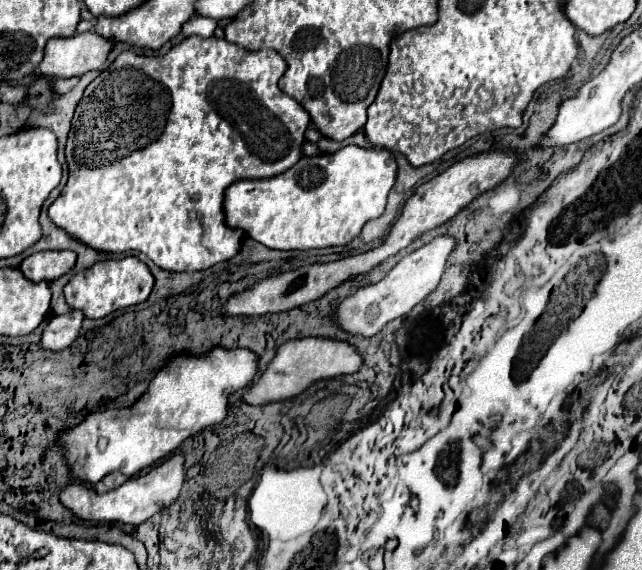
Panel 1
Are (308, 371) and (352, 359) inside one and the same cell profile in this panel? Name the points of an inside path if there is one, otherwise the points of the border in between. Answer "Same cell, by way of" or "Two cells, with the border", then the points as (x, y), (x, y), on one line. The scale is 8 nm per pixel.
Same cell, by way of (330, 370)

